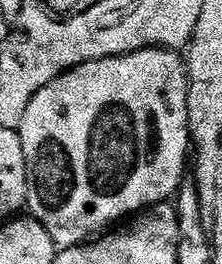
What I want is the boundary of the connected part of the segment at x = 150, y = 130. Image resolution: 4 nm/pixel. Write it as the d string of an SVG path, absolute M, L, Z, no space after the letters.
M149 47L136 53L88 61L53 79L48 85L44 85L44 89L40 89L40 93L36 93L36 97L32 97L32 101L28 101L28 109L24 109L22 123L16 128L18 136L22 139L24 157L30 170L28 211L33 218L43 223L59 248L81 247L83 243L109 232L113 228L110 227L113 223L121 224L127 217L137 216L156 206L157 203L165 203L177 196L179 187L187 178L188 160L192 155L190 114L188 113L190 73L187 60L183 56L181 59L178 55L181 54L174 49Z

